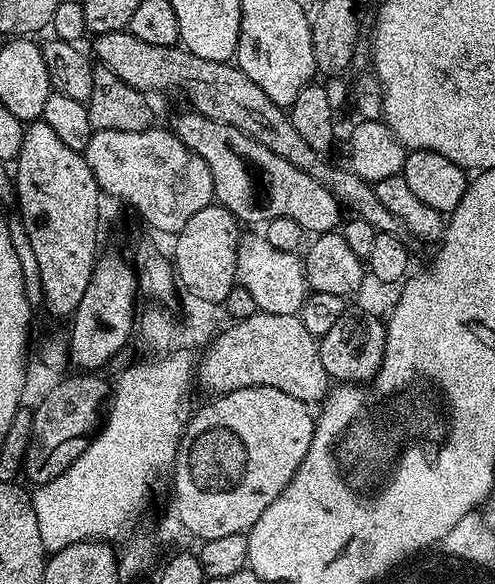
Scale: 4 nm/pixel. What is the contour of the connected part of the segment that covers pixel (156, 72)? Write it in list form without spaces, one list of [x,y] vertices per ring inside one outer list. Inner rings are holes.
[[[127,30],[106,32],[95,35],[91,53],[96,53],[95,61],[101,66],[110,68],[114,76],[126,80],[130,88],[153,92],[152,90],[181,90],[188,97],[188,102],[193,111],[206,116],[215,122],[230,124],[254,140],[258,140],[270,152],[282,156],[294,168],[302,168],[306,176],[314,176],[318,184],[322,184],[339,200],[341,207],[352,209],[355,217],[366,220],[377,232],[393,234],[395,238],[404,238],[406,231],[402,220],[393,216],[376,195],[376,187],[371,182],[362,180],[352,169],[335,166],[329,159],[317,153],[298,136],[291,117],[286,113],[285,107],[274,104],[250,76],[240,71],[239,66],[214,60],[202,60],[194,56],[189,50],[173,48],[170,46],[155,46],[142,44],[138,36],[129,34]]]

